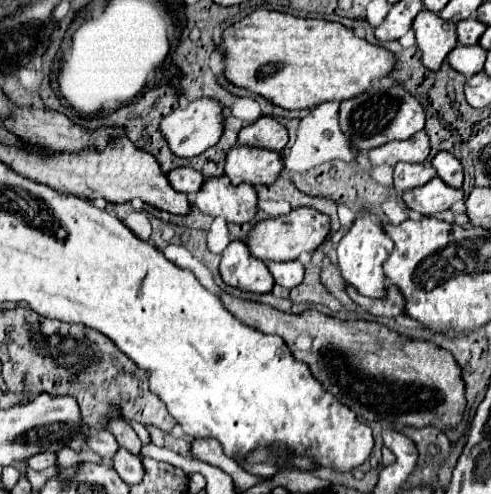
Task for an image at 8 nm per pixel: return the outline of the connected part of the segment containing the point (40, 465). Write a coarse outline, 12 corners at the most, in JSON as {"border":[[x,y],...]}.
{"border":[[52,452],[36,454],[28,460],[30,468],[44,470],[54,464]]}

